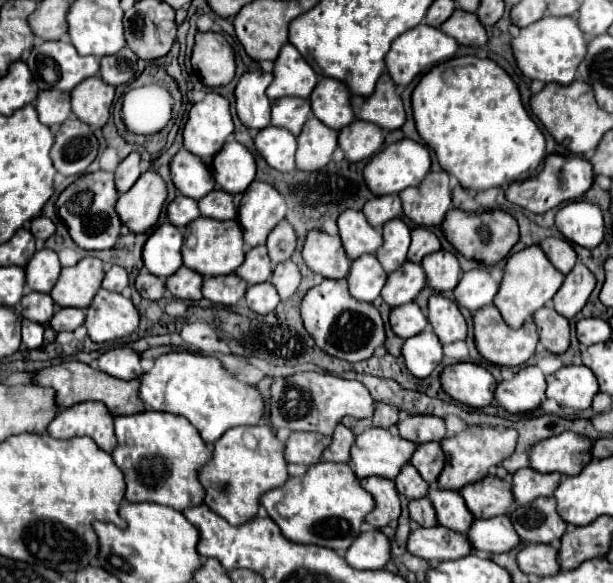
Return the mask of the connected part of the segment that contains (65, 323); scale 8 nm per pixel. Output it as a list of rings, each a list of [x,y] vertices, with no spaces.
[[[59,309],[53,319],[49,321],[49,325],[59,333],[59,331],[75,331],[79,325],[83,325],[85,321],[85,313],[81,309]]]

